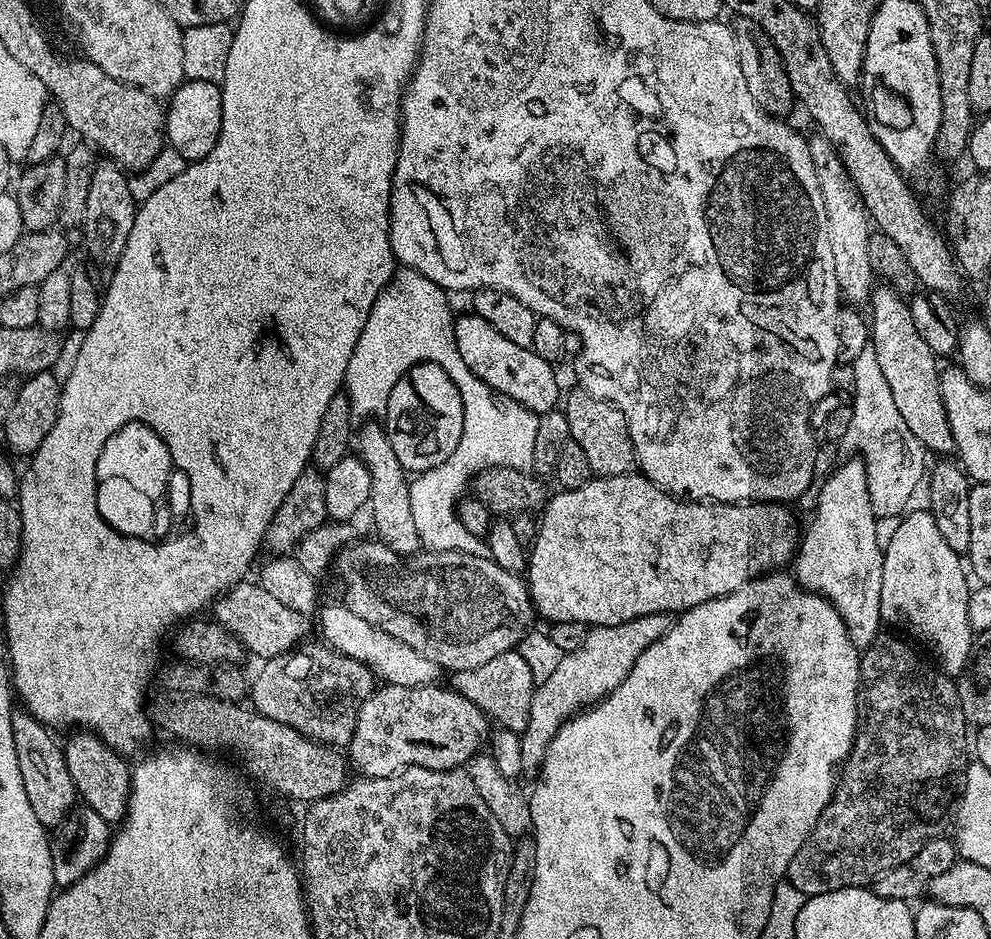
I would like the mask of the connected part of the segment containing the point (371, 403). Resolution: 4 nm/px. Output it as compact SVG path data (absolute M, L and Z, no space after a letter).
M401 267L380 291L370 310L370 318L366 318L366 326L362 326L362 334L358 334L354 354L350 354L344 375L353 417L383 417L390 390L394 390L394 382L398 382L398 378L402 378L416 364L425 363L424 324L448 326L453 323L454 311L448 305L448 299L450 296L445 289L406 267Z

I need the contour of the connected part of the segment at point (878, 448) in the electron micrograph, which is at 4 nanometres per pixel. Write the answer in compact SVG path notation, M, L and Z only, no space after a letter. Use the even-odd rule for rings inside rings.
M872 346L862 350L851 365L855 380L854 400L850 402L851 422L838 444L845 455L859 456L866 466L867 490L877 519L897 519L911 507L912 496L923 483L928 464L926 449L899 413Z

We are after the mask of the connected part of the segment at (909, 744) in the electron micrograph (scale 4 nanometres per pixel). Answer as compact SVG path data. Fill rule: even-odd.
M887 634L877 636L873 644L863 649L860 657L860 674L862 691L856 721L856 741L852 744L852 753L848 755L848 759L842 765L838 783L832 793L832 800L826 806L826 810L822 810L818 822L810 830L806 842L802 842L798 854L794 854L794 858L790 858L787 883L794 885L805 898L843 888L863 888L871 885L878 874L882 874L894 866L902 866L902 862L910 862L910 858L914 858L914 854L918 854L918 850L922 850L922 846L926 846L926 842L945 835L949 831L947 828L953 827L958 816L960 798L963 796L966 786L966 774L970 763L970 732L968 736L970 725L968 719L964 717L957 681L937 667L935 663L927 664L906 641L899 640L896 636L887 636Z

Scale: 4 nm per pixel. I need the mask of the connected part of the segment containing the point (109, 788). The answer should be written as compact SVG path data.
M91 730L81 731L81 736L72 736L63 741L66 770L70 770L70 778L74 778L77 797L98 818L102 818L109 826L116 826L128 815L128 799L132 793L132 768L125 757L117 752Z

